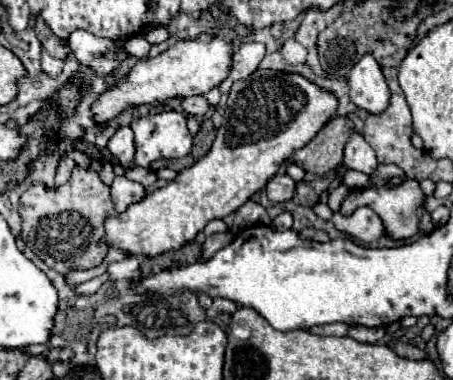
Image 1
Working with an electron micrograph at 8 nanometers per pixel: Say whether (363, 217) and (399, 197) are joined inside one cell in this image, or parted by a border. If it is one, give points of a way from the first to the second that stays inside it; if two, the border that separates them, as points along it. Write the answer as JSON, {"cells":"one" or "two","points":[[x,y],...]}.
{"cells":"two","points":[[340,211],[340,214],[342,214],[342,216],[351,216],[359,207],[367,206],[368,208],[371,208],[382,219],[385,228],[385,235]]}

